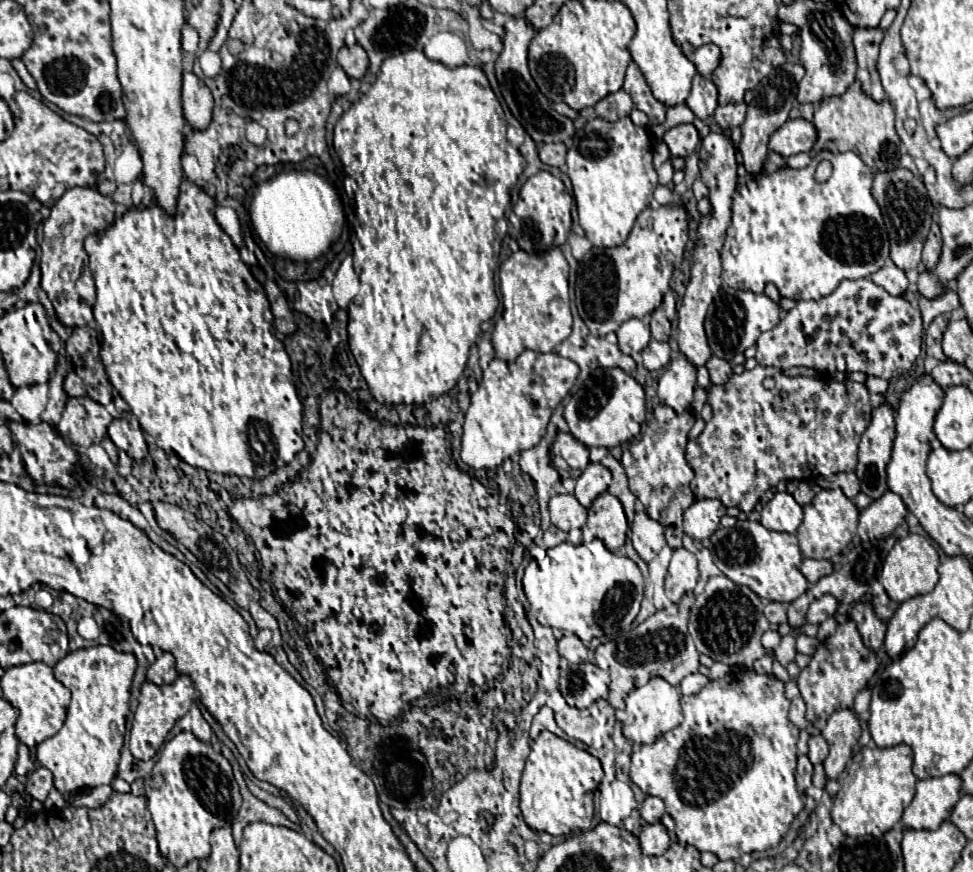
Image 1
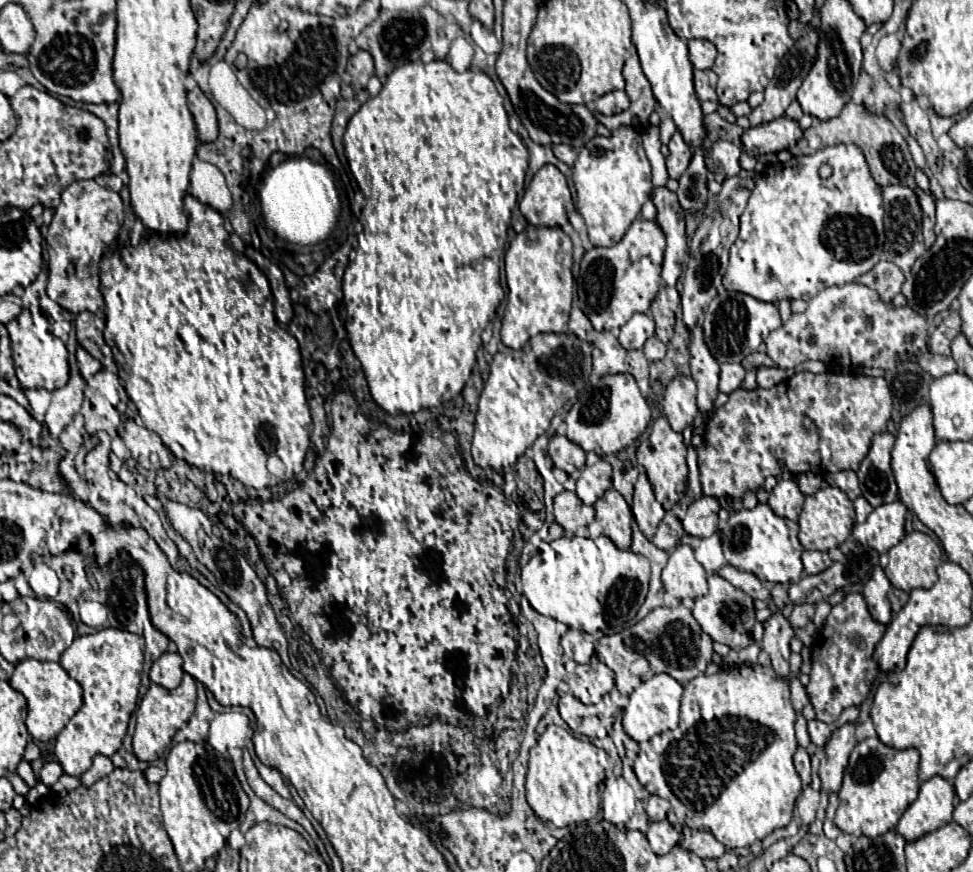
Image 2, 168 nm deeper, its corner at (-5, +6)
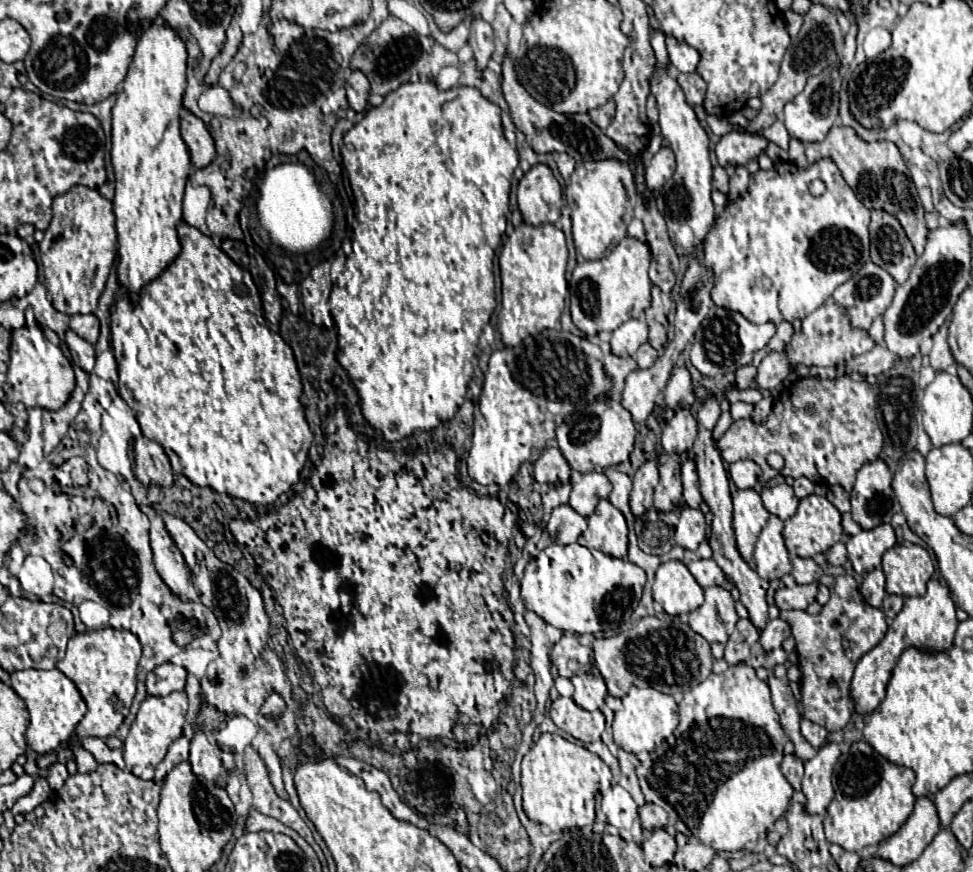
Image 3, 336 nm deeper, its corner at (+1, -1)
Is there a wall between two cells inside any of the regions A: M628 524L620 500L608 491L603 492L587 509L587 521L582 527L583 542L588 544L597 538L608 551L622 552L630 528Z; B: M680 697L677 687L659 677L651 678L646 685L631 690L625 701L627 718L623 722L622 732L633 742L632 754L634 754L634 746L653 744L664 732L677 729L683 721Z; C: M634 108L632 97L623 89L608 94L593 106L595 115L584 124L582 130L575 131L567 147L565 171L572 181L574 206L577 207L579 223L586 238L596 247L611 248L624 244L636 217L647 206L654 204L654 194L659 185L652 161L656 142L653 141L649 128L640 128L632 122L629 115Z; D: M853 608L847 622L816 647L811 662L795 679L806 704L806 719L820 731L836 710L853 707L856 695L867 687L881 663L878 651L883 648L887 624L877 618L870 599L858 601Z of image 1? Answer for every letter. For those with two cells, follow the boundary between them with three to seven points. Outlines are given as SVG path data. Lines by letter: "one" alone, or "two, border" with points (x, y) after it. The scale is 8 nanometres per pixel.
A: one
B: one
C: two, border (595, 115), (600, 115), (609, 121), (628, 116)
D: two, border (849, 619), (855, 624), (861, 641), (877, 654)

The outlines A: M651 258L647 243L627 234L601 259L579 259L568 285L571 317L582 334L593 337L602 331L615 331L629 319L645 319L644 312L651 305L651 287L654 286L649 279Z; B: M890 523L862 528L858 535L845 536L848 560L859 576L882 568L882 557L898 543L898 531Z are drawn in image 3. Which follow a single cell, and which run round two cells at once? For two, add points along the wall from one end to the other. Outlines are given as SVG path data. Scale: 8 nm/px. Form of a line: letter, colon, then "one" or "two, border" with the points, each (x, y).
A: one
B: one

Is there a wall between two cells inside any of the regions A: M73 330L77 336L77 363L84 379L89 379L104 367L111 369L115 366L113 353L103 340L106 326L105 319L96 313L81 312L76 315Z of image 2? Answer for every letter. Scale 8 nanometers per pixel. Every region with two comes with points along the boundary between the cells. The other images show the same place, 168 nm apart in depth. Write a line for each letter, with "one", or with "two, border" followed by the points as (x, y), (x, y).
A: two, border (79, 345), (91, 355), (102, 366)

